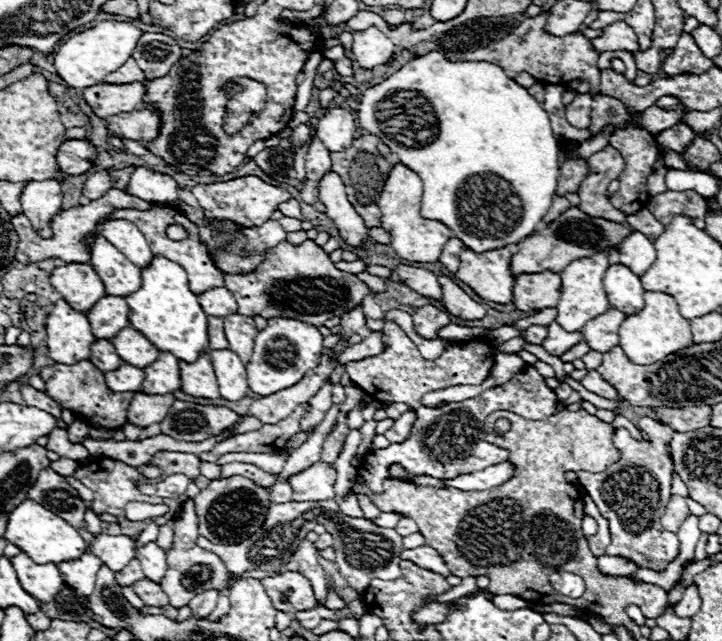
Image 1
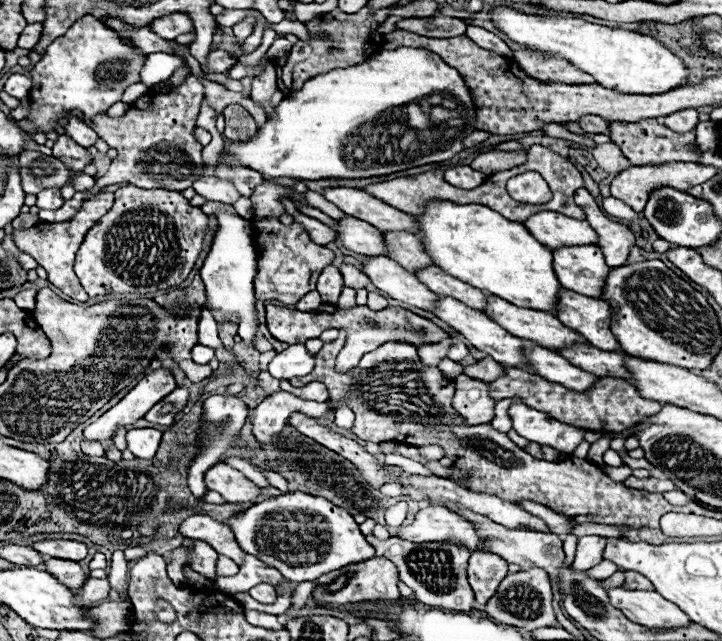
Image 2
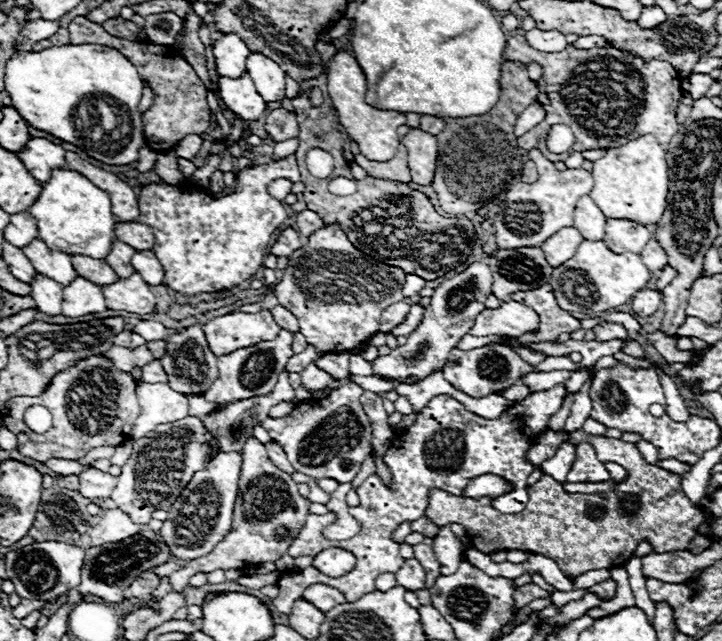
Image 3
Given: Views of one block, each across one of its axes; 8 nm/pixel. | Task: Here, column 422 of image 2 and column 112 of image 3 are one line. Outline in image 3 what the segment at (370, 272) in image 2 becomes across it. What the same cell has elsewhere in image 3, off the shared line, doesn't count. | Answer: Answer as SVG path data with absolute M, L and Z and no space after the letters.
M140 274L120 278L116 284L104 286L104 298L110 310L126 310L132 314L150 314L156 310L156 298Z

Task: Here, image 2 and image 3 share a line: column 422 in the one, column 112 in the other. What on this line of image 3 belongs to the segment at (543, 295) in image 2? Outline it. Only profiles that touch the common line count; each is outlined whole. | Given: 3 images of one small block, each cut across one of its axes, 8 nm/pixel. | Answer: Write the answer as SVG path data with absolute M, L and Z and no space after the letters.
M54 170L50 182L42 186L40 198L36 204L32 204L32 208L28 208L28 212L36 218L40 240L44 240L48 248L70 256L90 256L104 260L116 240L116 218L112 214L110 196L96 188L88 178L72 170Z

